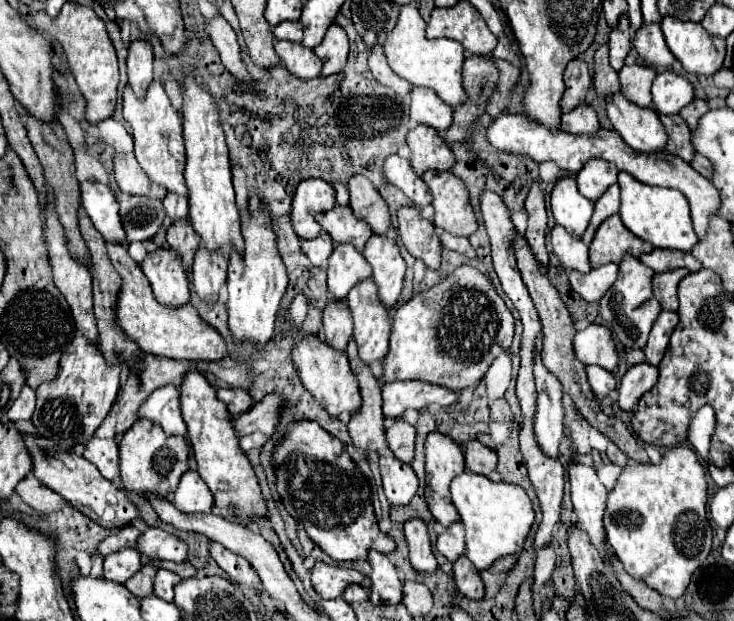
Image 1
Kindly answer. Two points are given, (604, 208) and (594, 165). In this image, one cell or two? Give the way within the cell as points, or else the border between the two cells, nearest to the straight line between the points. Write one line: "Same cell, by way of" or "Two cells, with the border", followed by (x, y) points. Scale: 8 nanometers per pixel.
Two cells, with the border (594, 202), (598, 201), (599, 197), (602, 197), (603, 193), (605, 193), (605, 191), (607, 191), (607, 189), (609, 189), (611, 185), (618, 183)

